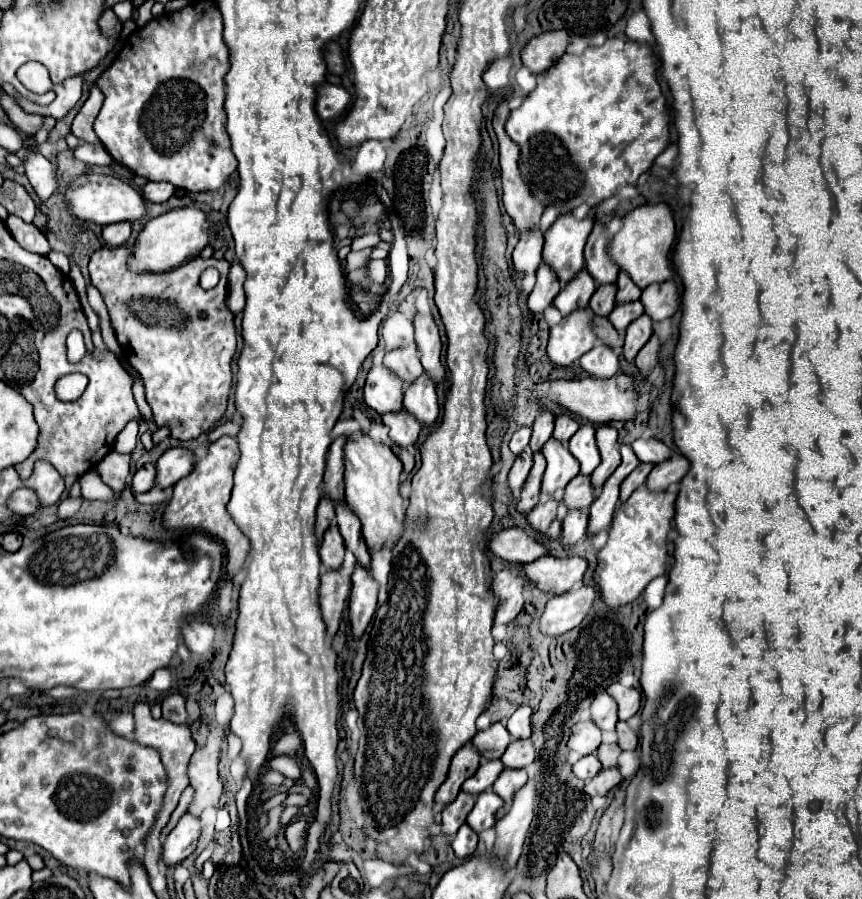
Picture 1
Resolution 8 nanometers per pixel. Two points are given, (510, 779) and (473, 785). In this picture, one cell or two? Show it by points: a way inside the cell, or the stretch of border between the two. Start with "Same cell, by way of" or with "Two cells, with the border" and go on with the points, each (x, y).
Two cells, with the border (492, 787), (492, 785), (495, 783), (495, 780), (497, 780), (497, 778), (501, 775), (501, 772), (504, 769)

